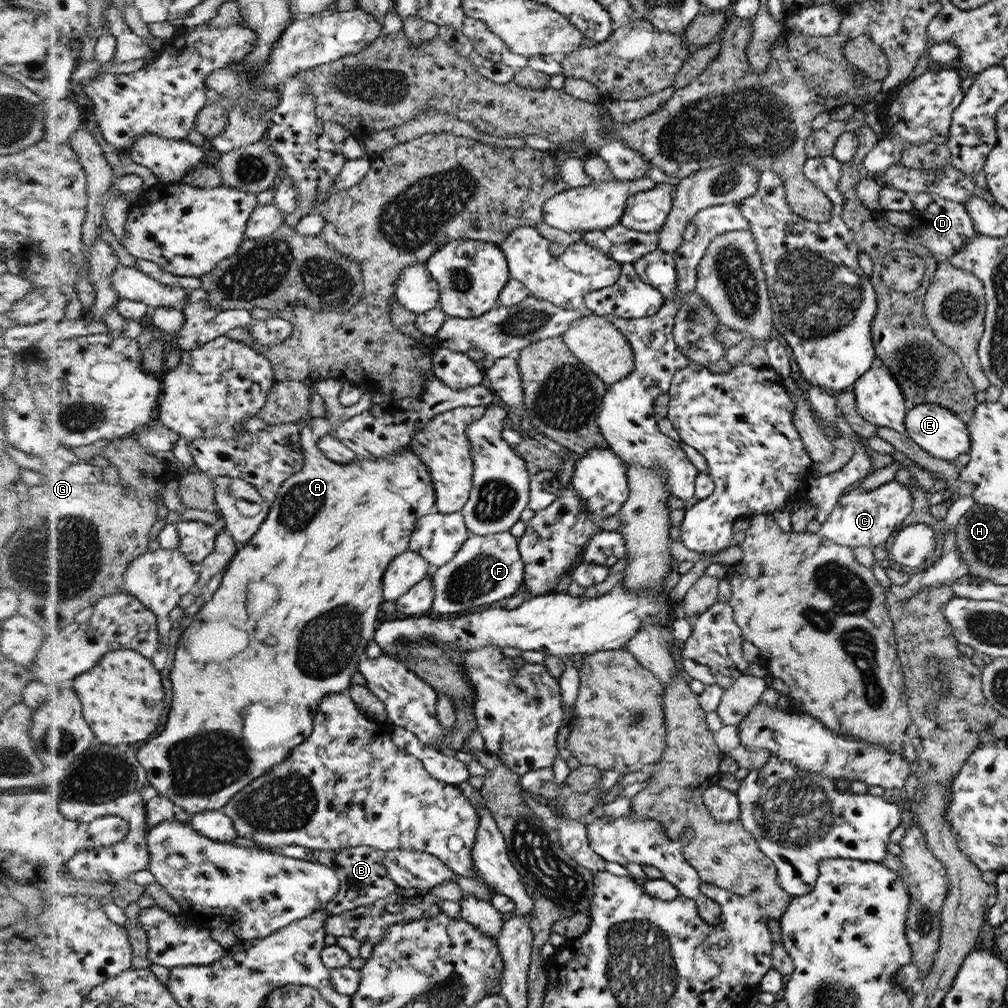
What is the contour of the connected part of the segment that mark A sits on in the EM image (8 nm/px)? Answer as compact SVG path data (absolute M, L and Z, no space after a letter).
M332 376L326 379L311 380L311 388L324 399L326 418L312 418L301 428L301 445L304 453L304 466L289 478L280 490L278 500L272 504L272 508L266 522L260 532L247 544L241 545L239 553L226 570L222 585L216 591L213 599L205 603L197 613L194 622L188 626L179 639L177 651L178 660L176 668L172 672L174 680L174 704L172 704L172 716L166 726L166 734L154 738L148 746L139 750L138 756L147 773L147 779L162 795L169 796L179 808L183 808L192 816L209 811L222 810L238 793L241 793L257 778L266 776L276 765L282 764L292 756L296 746L302 744L311 736L316 712L323 698L330 693L339 693L350 688L352 674L356 672L356 666L362 659L360 656L366 652L366 646L370 644L374 632L376 632L376 614L380 612L382 604L383 576L388 565L399 554L410 549L411 534L415 532L418 520L426 514L434 511L435 488L431 471L413 450L402 449L393 455L377 459L356 458L349 465L340 465L332 462L327 455L317 446L317 440L325 434L333 434L335 429L346 420L362 414L372 406L372 394L365 392L358 404L350 408L344 408L340 402L340 393L344 381Z

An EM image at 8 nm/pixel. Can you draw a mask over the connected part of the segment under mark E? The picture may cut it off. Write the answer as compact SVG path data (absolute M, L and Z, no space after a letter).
M932 403L910 405L907 410L905 426L907 428L906 436L922 450L936 458L956 462L960 456L967 454L971 449L971 440L968 438L966 424L955 415L955 412L944 406Z

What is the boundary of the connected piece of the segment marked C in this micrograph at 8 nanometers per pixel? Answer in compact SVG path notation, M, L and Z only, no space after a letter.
M895 480L869 492L858 483L840 496L839 502L818 533L842 546L867 546L874 550L876 546L884 544L890 534L900 527L904 518L910 514L913 504L912 492Z

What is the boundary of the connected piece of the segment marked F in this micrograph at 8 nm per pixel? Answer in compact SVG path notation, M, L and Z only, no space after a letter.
M510 531L486 536L471 535L454 558L431 570L432 610L444 616L473 610L504 598L514 597L524 581L525 563L520 553L519 538Z

